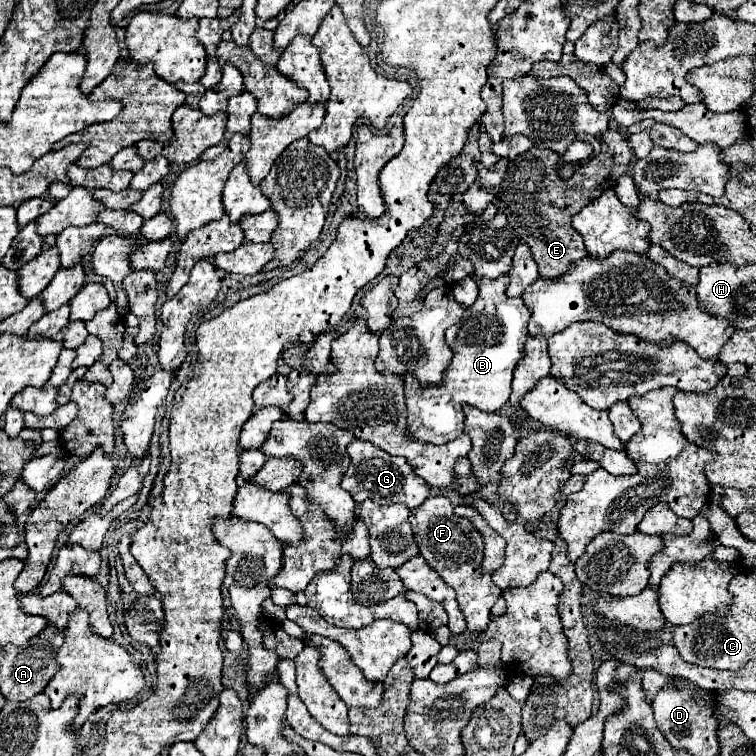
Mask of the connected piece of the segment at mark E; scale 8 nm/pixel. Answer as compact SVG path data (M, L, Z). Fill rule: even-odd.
M608 129L602 139L604 147L600 155L580 165L568 181L562 181L558 177L558 155L550 149L532 147L508 165L508 173L504 175L504 181L496 195L496 205L498 211L508 217L508 223L516 229L518 237L530 245L542 279L562 277L574 263L588 255L582 237L572 227L572 215L600 197L606 189L614 189L618 177L624 175L628 165L632 163L632 149L628 147L624 133L620 133L618 129Z

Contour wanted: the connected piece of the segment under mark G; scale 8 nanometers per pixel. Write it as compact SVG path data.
M354 439L348 445L348 455L350 455L350 465L340 485L344 491L352 495L352 499L358 505L366 499L372 499L372 501L384 501L384 503L404 503L406 507L416 509L428 499L428 493L430 493L428 483L424 483L424 479L414 475L414 469L408 465L404 457L394 457L364 439Z

